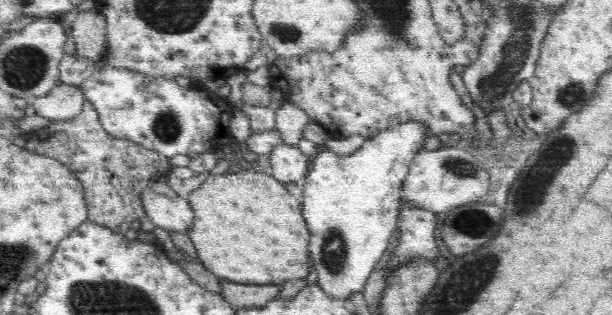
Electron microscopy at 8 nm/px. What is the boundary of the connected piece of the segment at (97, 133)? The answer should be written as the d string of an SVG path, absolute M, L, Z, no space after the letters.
M84 99L83 111L69 121L49 122L47 127L37 131L26 132L23 137L26 140L25 150L36 155L55 159L65 165L82 184L84 199L88 208L88 221L107 226L117 234L125 235L125 238L137 239L139 235L133 232L133 221L145 220L146 212L142 207L141 193L155 179L167 178L170 175L169 158L158 151L147 150L132 141L109 135L101 125L95 108Z

